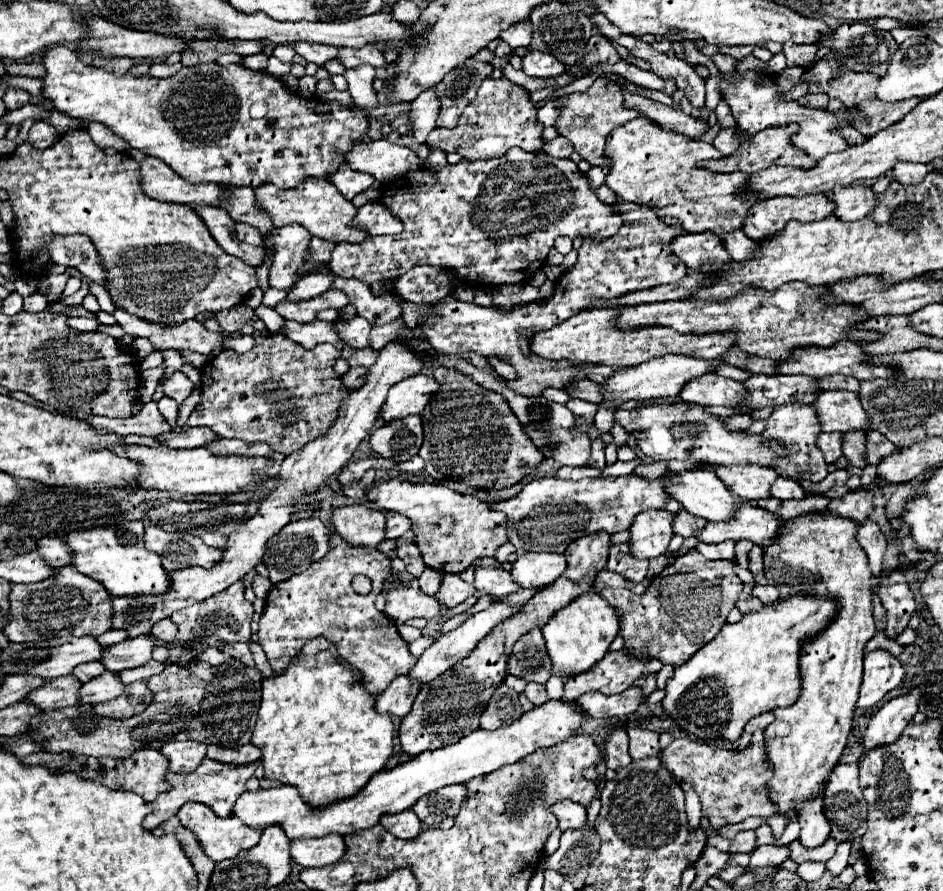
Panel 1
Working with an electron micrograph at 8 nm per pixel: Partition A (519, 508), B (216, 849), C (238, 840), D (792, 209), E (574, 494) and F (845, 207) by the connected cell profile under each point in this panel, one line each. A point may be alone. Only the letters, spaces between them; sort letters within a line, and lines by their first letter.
A E
B C
D
F

